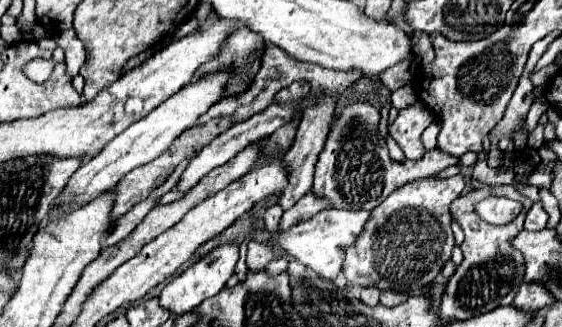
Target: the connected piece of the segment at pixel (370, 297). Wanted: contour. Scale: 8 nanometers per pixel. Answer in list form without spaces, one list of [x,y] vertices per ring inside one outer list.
[[[367,286],[367,288],[359,288],[359,296],[355,296],[355,298],[359,298],[359,300],[363,300],[365,304],[377,304],[379,302],[379,288],[375,288],[375,286]]]

